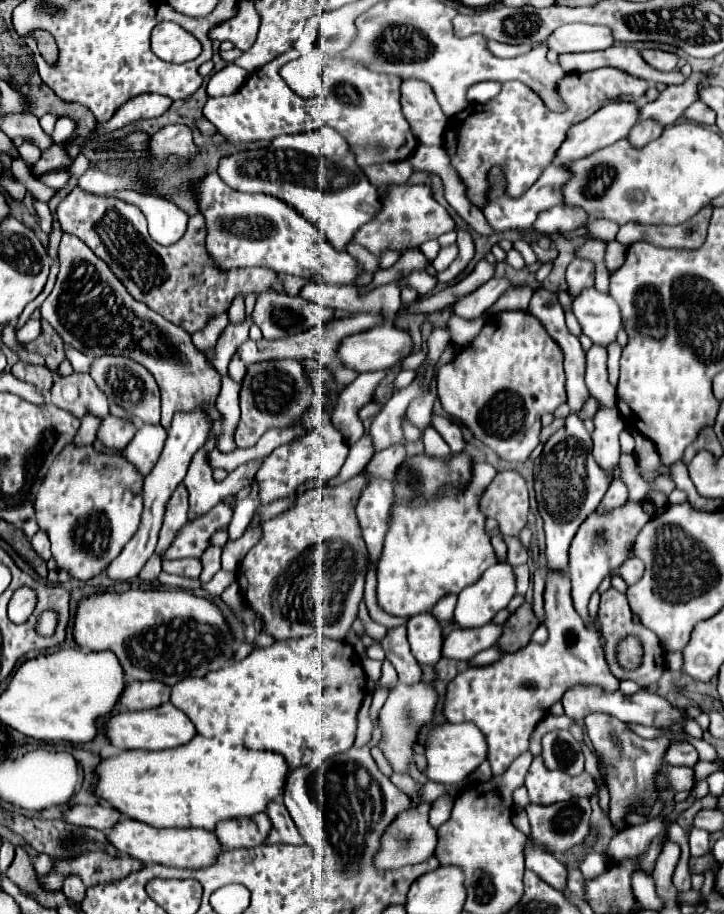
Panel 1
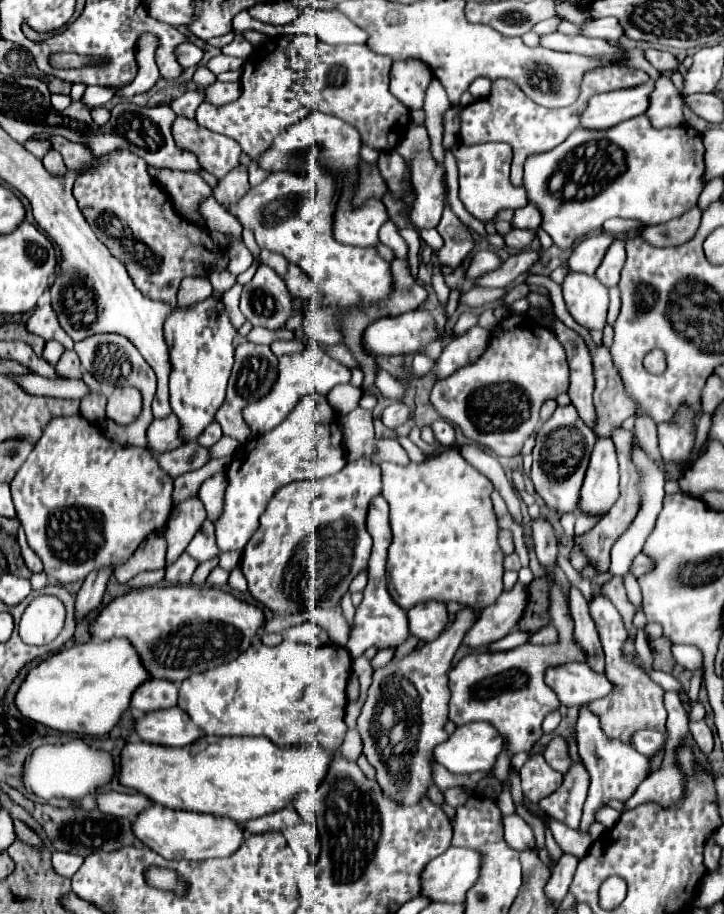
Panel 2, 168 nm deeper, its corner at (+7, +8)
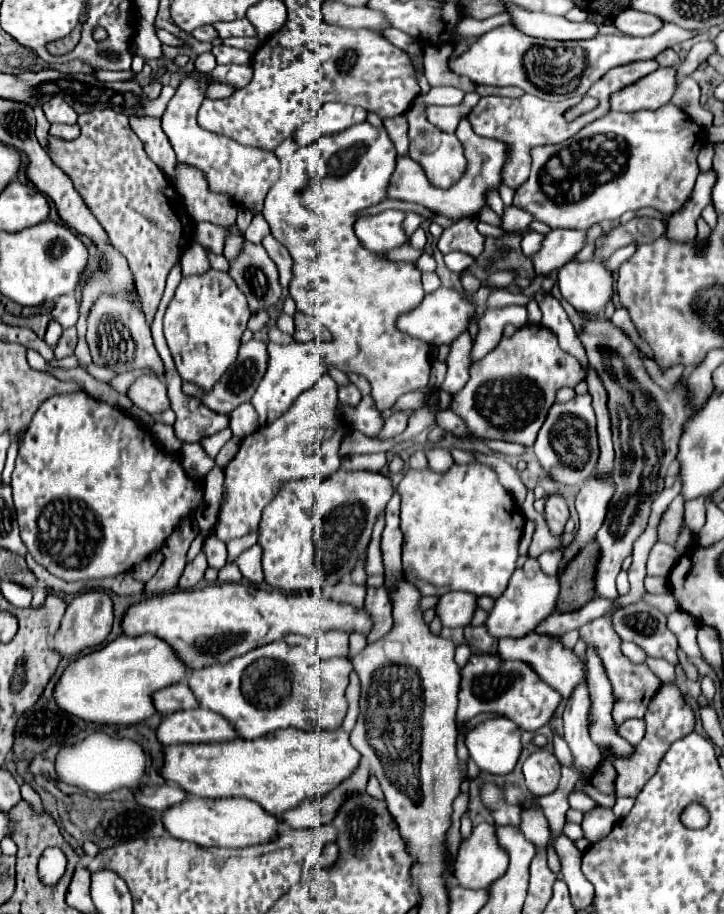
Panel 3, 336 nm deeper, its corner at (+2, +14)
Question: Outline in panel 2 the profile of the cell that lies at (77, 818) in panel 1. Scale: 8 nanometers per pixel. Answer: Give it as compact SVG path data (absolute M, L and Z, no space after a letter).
M122 792L98 794L98 808L104 814L122 816L128 820L134 820L150 804L152 804L150 798L142 798L142 794L122 794Z

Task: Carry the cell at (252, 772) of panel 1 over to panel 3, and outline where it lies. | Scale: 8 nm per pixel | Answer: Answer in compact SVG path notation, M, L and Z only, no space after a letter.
M283 728L269 732L257 740L227 740L227 742L213 742L213 744L177 744L163 748L163 766L157 770L165 782L171 782L185 790L191 796L199 798L247 798L257 802L265 812L279 816L299 802L307 798L319 798L339 786L359 764L361 756L349 742L349 732L343 728L335 732L323 730L297 730L297 728Z

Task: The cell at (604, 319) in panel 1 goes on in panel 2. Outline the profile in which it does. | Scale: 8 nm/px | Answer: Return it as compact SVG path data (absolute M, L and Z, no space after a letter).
M570 272L562 282L564 302L574 320L590 330L602 330L608 312L608 288L596 278Z

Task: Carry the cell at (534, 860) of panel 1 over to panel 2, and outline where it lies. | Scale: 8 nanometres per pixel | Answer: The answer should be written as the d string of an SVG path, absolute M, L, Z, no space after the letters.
M518 814L502 816L502 824L504 824L504 840L506 840L514 850L536 848L536 840L534 840L532 828L530 828Z

